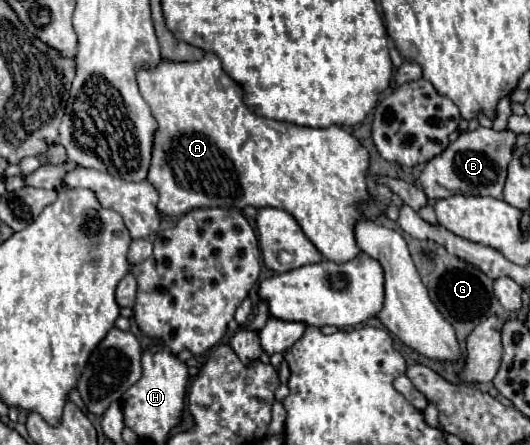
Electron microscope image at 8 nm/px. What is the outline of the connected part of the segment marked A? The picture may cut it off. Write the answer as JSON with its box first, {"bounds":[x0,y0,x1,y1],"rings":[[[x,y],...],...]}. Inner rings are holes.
{"bounds":[136,53,368,263],"rings":[[[204,53],[200,61],[188,63],[162,59],[156,67],[140,67],[136,81],[158,121],[148,181],[160,193],[158,209],[162,213],[184,215],[198,207],[276,207],[296,217],[298,225],[324,259],[344,263],[360,253],[354,239],[354,225],[362,217],[356,211],[356,203],[366,199],[368,151],[358,139],[338,125],[312,129],[258,117],[246,107],[244,89],[230,79],[214,53]]]}

